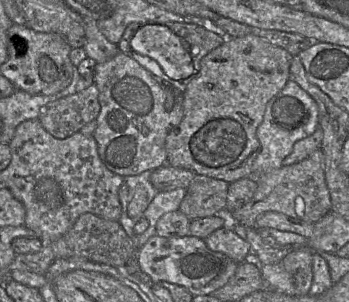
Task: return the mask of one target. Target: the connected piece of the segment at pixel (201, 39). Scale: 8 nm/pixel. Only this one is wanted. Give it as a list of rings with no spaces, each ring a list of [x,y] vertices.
[[[168,22],[165,25],[181,38],[184,48],[190,52],[195,72],[199,72],[202,58],[222,45],[227,38],[194,23]]]

